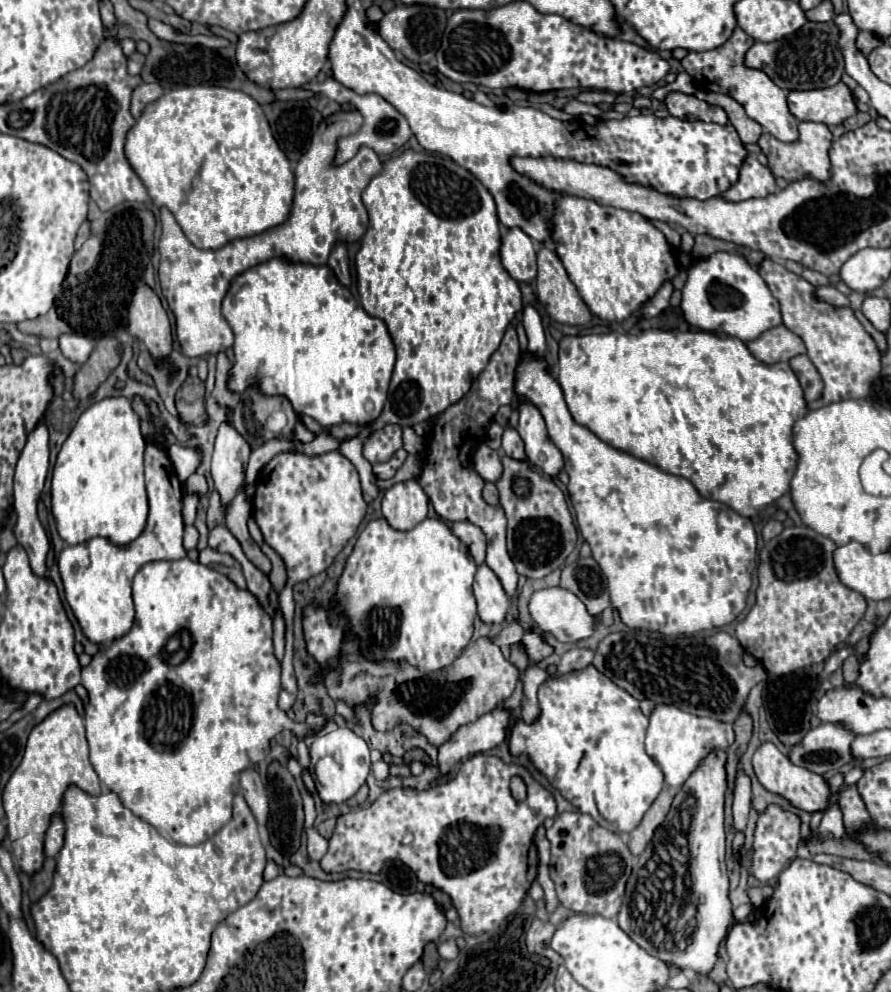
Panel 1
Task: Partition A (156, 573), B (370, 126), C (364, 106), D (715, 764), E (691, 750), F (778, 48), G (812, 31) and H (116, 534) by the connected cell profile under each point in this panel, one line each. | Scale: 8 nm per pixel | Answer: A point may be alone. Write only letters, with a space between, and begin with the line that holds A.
A
B C
D
E
F G
H

